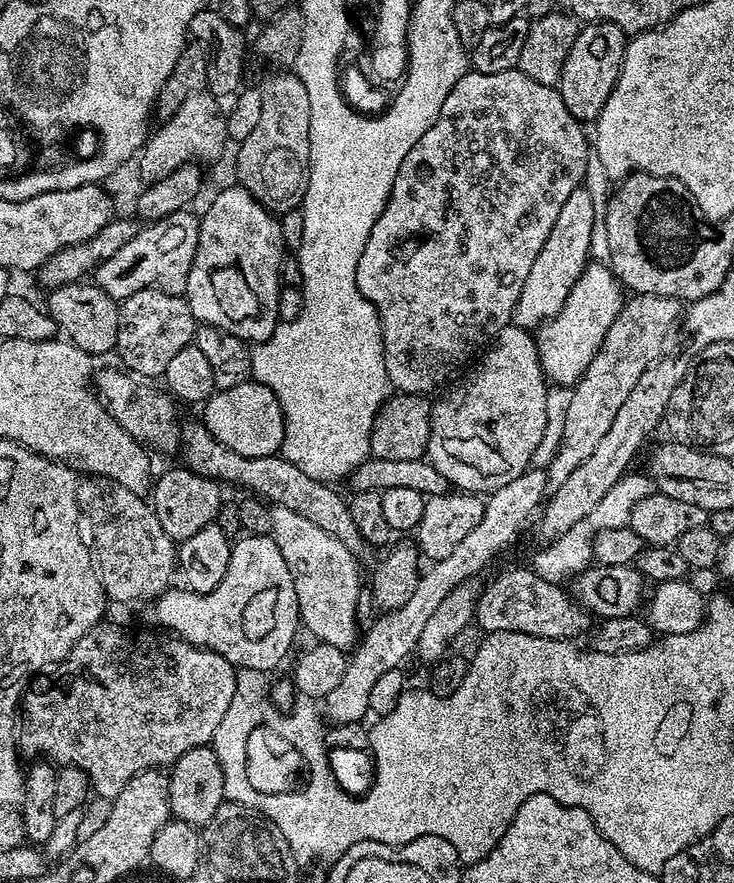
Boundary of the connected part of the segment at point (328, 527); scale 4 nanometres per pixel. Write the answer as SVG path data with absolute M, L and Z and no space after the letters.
M203 422L188 425L185 423L180 430L180 443L182 445L182 452L184 450L183 463L194 474L205 476L224 486L227 486L227 484L237 484L240 488L248 488L244 490L251 490L269 505L281 504L286 506L286 510L294 510L294 514L302 514L302 518L310 518L310 522L314 522L319 528L326 530L326 534L338 538L338 542L345 544L354 554L360 554L360 551L366 548L365 540L358 534L358 526L354 526L354 518L350 518L348 500L345 497L340 497L332 489L335 487L331 483L310 478L310 474L304 473L303 470L298 470L298 466L294 466L294 462L290 462L286 457L277 454L275 456L267 456L266 458L246 458L242 454L230 450L230 446L218 442L218 438L214 438L214 434L210 434L210 430Z

